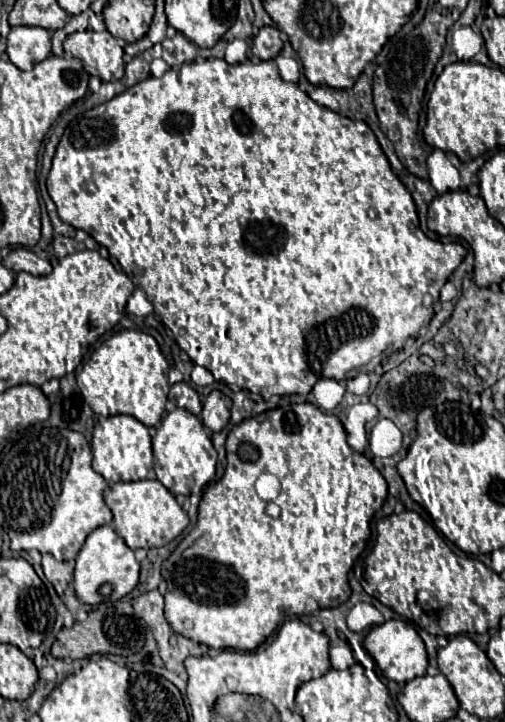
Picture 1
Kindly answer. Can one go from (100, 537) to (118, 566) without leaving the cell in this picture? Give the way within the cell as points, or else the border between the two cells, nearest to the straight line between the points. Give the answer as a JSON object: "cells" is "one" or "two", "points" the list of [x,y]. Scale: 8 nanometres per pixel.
{"cells":"one","points":[[111,551],[114,561]]}

